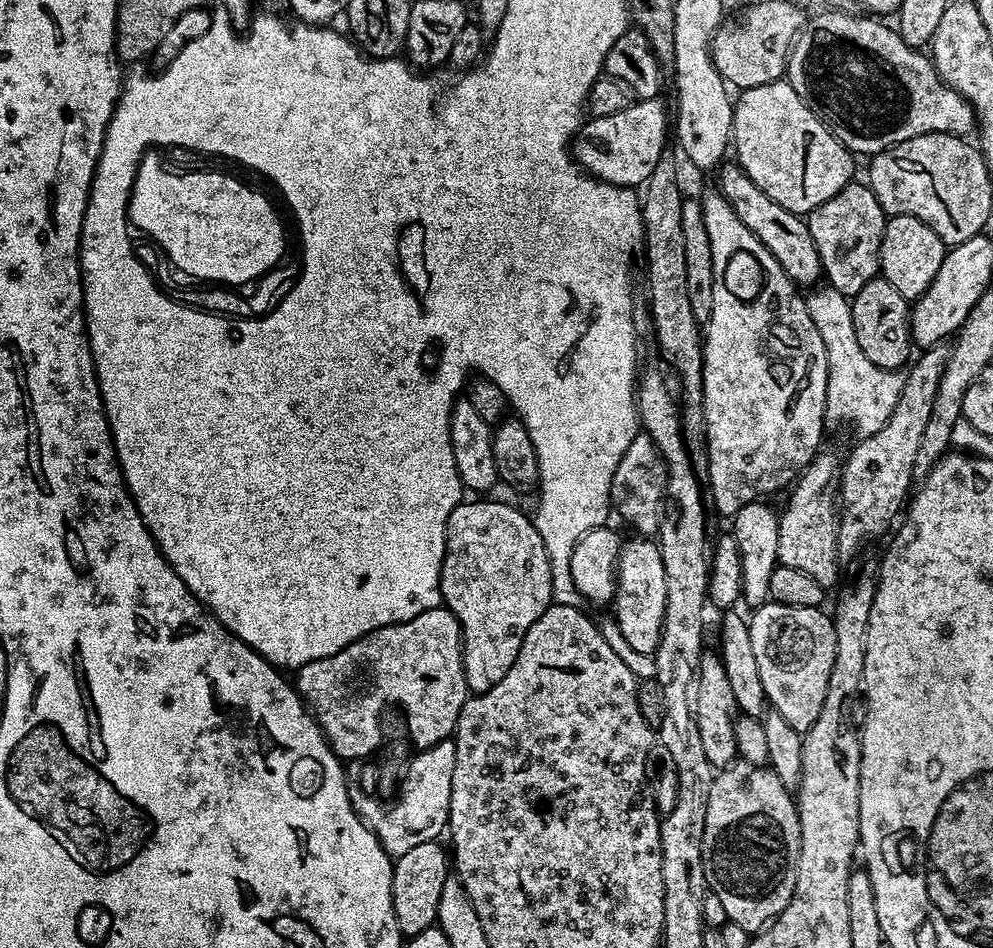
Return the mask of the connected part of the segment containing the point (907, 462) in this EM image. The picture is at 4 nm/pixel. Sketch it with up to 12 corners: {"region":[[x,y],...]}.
{"region":[[921,351],[898,406],[838,473],[836,554],[901,515],[948,352]]}

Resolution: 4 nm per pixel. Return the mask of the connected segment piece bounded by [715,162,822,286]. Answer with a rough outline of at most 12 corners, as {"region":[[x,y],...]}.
{"region":[[735,162],[715,187],[797,286],[817,283],[803,215],[778,206]]}

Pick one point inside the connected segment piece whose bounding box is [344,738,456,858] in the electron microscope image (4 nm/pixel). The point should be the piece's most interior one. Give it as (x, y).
(419, 813)

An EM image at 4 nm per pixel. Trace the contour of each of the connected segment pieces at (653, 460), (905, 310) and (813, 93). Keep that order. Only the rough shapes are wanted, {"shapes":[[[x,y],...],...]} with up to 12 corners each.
{"shapes":[[[647,434],[633,435],[608,487],[633,528],[659,533],[668,470]],[[866,282],[850,303],[874,366],[903,369],[914,352],[908,299]],[[823,11],[786,82],[849,152],[967,137],[968,100],[895,27]]]}

